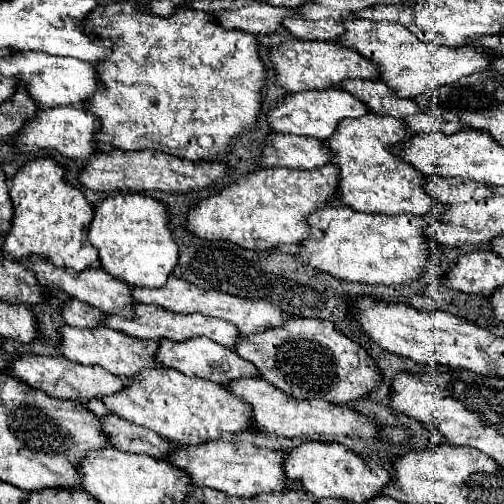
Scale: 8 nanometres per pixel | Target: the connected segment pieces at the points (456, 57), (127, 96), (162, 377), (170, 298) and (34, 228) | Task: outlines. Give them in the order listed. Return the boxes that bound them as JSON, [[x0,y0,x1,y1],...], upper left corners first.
[[335,18,491,98],[83,2,265,160],[101,366,255,446],[133,276,287,336],[1,158,97,272]]

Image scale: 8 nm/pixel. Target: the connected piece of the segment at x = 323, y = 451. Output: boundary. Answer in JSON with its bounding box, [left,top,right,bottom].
[285,442,391,502]

